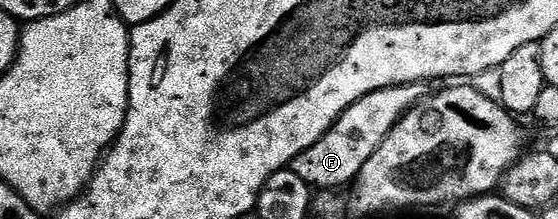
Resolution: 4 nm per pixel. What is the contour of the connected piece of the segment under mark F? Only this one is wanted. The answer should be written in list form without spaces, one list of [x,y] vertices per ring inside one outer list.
[[[404,83],[394,87],[384,87],[375,93],[367,93],[359,101],[352,103],[344,113],[333,123],[333,128],[311,149],[299,153],[291,164],[291,170],[299,173],[303,181],[311,189],[318,192],[331,191],[334,189],[348,188],[356,180],[357,175],[371,161],[371,153],[383,145],[387,133],[395,129],[397,122],[406,115],[408,111],[426,98],[427,89],[425,83]]]

